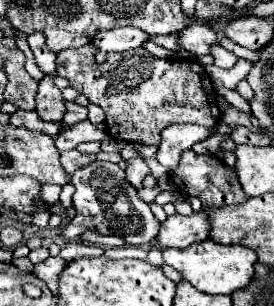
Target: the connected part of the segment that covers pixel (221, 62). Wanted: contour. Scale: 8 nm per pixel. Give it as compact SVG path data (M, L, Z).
M214 45L214 49L212 49L212 57L214 57L214 65L222 67L222 69L231 69L238 60L234 53L230 53L218 45Z

